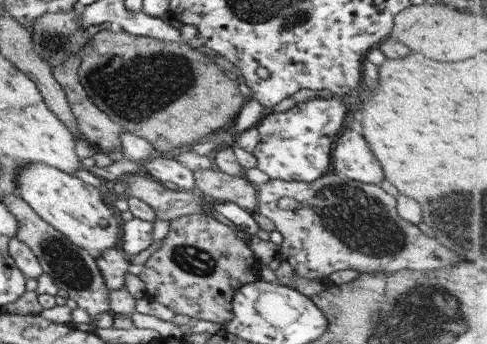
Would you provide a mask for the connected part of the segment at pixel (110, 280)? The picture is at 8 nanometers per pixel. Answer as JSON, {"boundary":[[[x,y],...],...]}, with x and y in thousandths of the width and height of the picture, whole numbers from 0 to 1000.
{"boundary":[[[228,721],[207,733],[197,747],[197,767],[218,820],[220,840],[257,837],[257,797],[265,788],[265,750],[248,724]]]}

